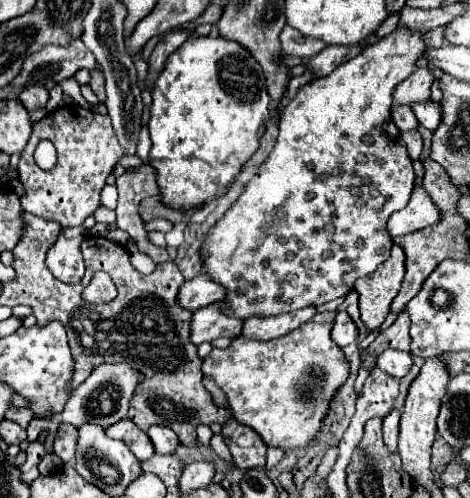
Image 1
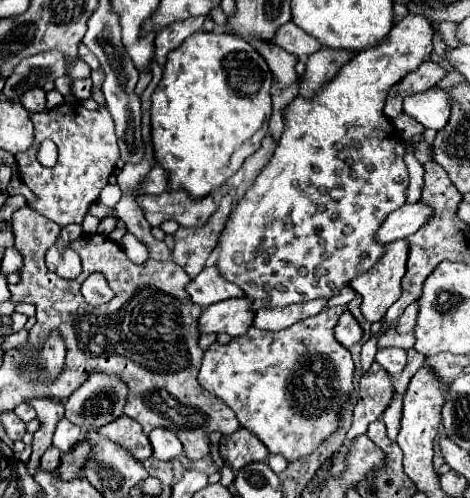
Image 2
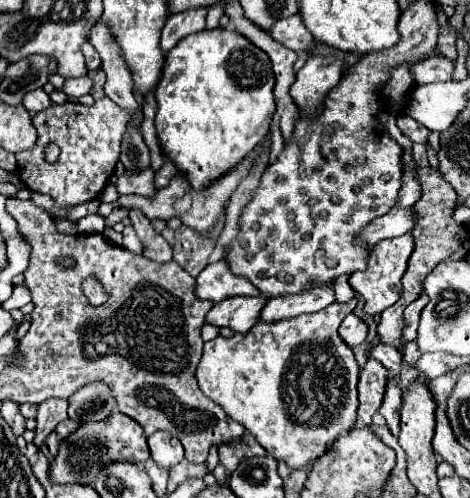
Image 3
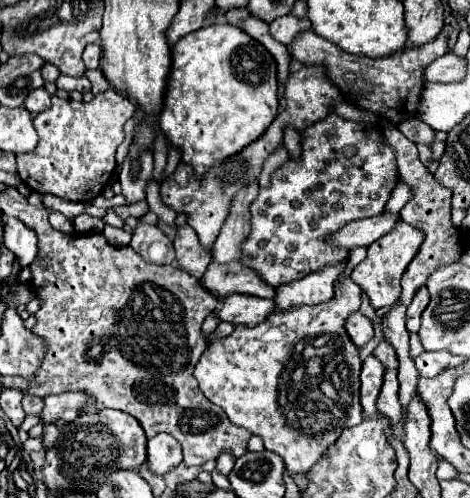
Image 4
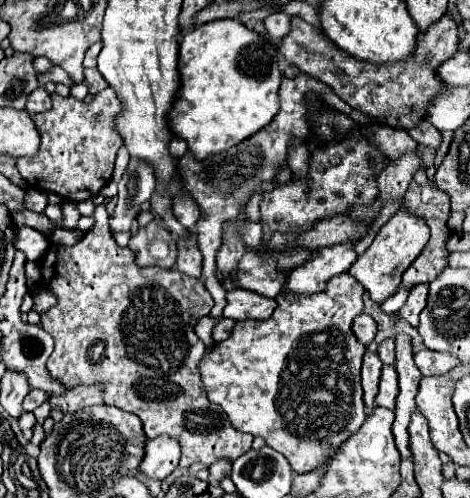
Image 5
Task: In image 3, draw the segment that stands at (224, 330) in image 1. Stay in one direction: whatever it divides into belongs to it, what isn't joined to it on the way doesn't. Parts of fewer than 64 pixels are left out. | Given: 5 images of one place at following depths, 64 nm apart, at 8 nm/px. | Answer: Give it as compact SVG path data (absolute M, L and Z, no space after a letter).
M232 296L218 302L210 312L206 322L216 326L228 326L234 332L248 332L258 320L260 312L268 300L262 296Z

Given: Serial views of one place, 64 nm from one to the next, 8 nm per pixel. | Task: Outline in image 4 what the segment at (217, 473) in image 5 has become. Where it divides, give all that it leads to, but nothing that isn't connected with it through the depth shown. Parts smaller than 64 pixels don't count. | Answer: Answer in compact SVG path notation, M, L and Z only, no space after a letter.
M222 452L218 458L216 458L216 470L220 474L230 474L234 468L234 458L228 456L228 452Z

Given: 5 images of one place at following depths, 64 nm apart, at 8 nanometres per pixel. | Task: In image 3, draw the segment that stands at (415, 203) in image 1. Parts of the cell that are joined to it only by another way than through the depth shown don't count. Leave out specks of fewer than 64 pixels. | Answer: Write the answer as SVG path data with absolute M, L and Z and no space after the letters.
M392 208L388 214L374 218L370 224L366 224L360 230L358 240L364 242L366 246L374 246L376 242L380 242L384 238L394 238L404 232L410 232L414 228L412 216L414 214L408 208Z

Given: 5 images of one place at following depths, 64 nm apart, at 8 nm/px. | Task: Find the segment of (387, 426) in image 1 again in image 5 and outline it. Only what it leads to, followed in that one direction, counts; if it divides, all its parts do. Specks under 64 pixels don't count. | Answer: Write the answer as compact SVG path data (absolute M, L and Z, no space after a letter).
M386 364L386 366L382 368L380 390L378 390L378 396L376 396L376 404L394 410L394 406L396 406L396 402L394 402L396 396L398 396L398 376L396 376L394 366Z

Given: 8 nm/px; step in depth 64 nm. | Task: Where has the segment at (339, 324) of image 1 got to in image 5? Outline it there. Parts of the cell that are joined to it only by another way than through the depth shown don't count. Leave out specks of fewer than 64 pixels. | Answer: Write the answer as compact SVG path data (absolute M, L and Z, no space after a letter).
M360 314L360 316L356 316L356 320L352 324L352 330L354 330L356 338L364 346L368 346L376 336L376 320L372 316L368 316L368 314Z

